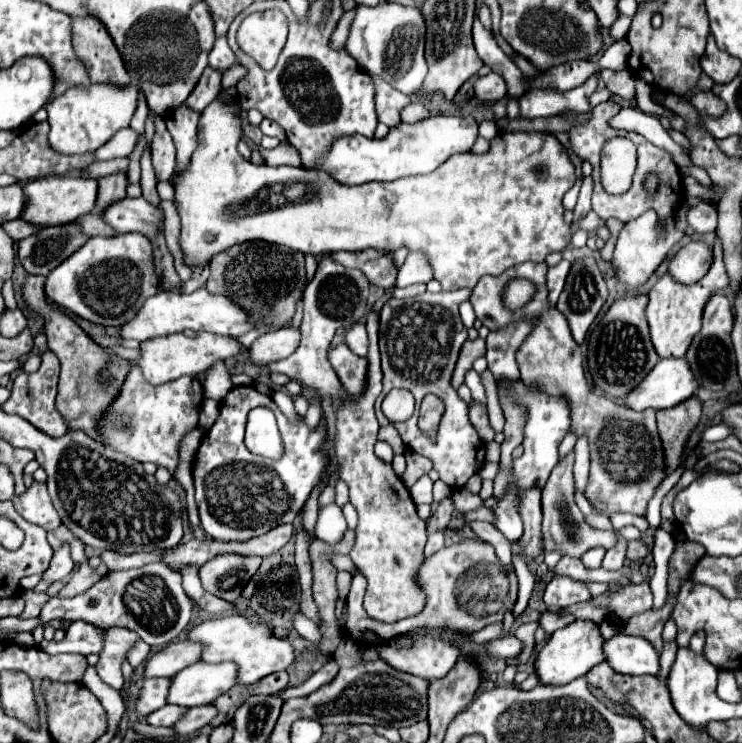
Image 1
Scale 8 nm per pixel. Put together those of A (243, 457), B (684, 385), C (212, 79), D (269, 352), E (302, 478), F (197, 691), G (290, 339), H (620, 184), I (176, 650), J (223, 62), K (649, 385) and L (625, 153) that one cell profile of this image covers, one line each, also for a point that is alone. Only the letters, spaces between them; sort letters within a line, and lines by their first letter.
A E
B K
C
D G
F
H L
I
J

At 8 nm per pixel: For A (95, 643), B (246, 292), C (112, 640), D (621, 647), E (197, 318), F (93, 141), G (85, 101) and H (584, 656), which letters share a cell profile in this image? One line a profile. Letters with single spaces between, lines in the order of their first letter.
A
B
C
D
E
F G
H

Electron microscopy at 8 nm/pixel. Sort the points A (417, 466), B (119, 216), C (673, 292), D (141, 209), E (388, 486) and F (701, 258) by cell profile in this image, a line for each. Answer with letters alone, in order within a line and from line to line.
A
B D
C
E
F

